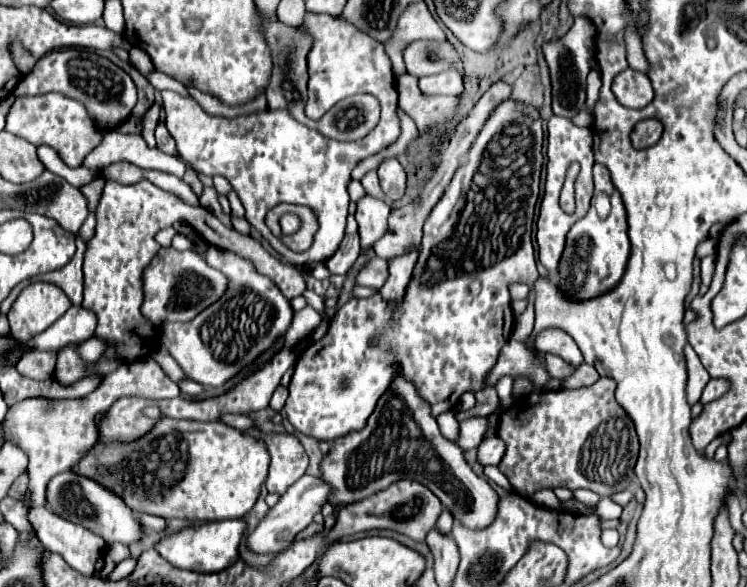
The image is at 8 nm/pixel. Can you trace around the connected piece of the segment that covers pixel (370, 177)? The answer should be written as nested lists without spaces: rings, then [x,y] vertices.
[[[368,173],[364,179],[362,179],[362,185],[364,185],[364,189],[366,189],[366,193],[368,195],[374,195],[374,197],[378,197],[378,199],[386,199],[386,195],[384,195],[384,191],[380,189],[380,183],[378,183],[378,175],[376,173]]]

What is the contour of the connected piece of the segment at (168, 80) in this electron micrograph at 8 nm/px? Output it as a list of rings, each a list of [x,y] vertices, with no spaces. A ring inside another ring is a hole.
[[[154,69],[152,73],[146,76],[148,82],[157,90],[172,90],[182,95],[182,97],[190,97],[190,93],[186,91],[186,88],[182,83],[174,80],[172,77]]]

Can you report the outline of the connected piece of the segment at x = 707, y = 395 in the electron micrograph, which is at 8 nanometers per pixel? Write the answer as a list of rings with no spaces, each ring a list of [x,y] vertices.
[[[710,379],[710,383],[704,387],[704,393],[702,393],[702,405],[722,397],[728,391],[730,391],[730,381],[728,379]]]

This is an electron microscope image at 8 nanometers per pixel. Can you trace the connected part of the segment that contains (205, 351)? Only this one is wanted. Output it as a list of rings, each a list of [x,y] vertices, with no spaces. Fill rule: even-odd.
[[[209,245],[206,262],[230,279],[230,289],[220,301],[204,309],[192,321],[166,323],[164,347],[188,379],[206,387],[222,387],[286,335],[294,311],[282,291],[278,291],[268,277],[262,277],[250,261],[238,257],[236,253]]]

